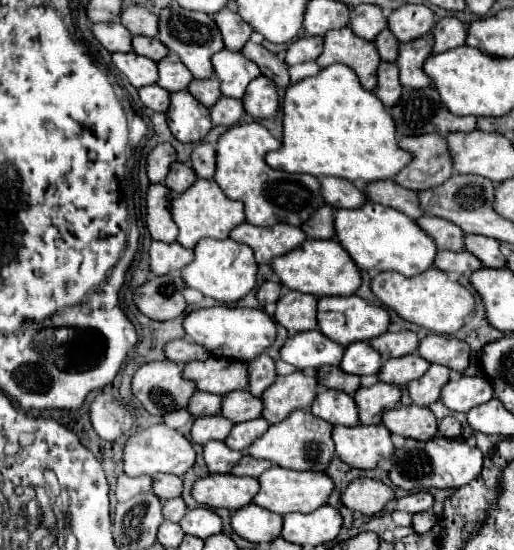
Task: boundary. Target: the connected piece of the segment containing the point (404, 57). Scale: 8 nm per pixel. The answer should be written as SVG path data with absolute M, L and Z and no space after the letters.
M430 32L416 38L414 42L400 44L398 68L400 68L402 86L410 86L416 90L434 86L430 76L424 74L424 62L428 56L432 56L432 46L434 46L434 38Z

